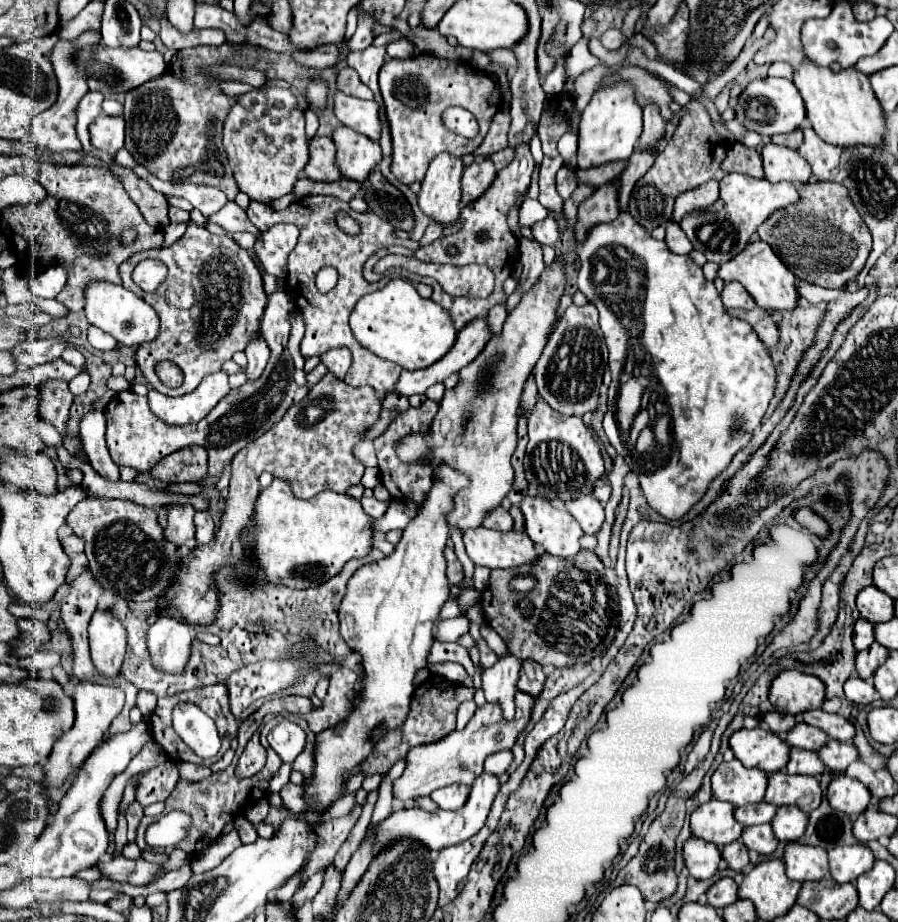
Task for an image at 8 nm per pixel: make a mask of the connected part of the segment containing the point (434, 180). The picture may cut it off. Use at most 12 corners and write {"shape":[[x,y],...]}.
{"shape":[[463,160],[429,164],[419,206],[435,222],[457,222]]}

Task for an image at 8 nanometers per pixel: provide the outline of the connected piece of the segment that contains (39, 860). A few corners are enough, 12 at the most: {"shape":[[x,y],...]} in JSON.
{"shape":[[146,720],[105,736],[45,832],[9,864],[73,876],[107,852],[99,802],[151,739]]}

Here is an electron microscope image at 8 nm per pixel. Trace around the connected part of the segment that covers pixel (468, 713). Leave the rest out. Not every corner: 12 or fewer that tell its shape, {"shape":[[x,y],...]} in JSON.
{"shape":[[473,700],[461,704],[457,712],[457,730],[475,714],[477,706]]}

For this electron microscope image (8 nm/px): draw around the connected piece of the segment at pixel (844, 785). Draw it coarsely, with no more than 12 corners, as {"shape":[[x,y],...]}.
{"shape":[[837,774],[827,788],[827,800],[851,816],[867,810],[867,786]]}

